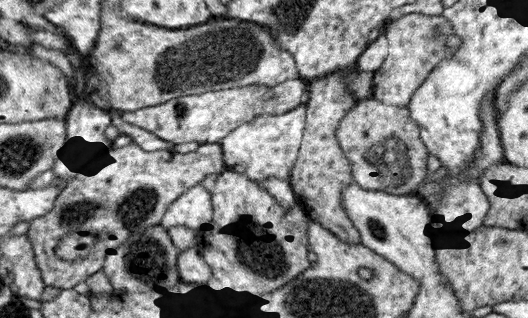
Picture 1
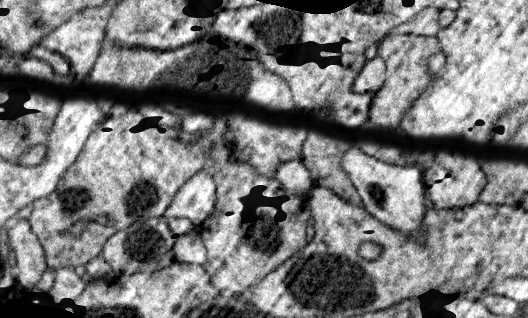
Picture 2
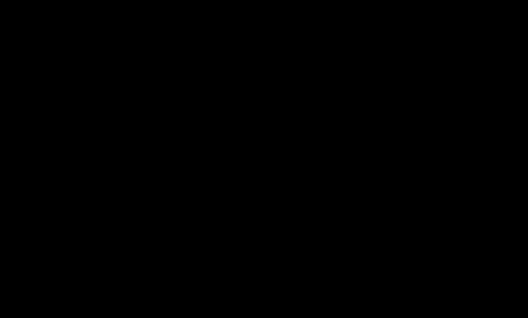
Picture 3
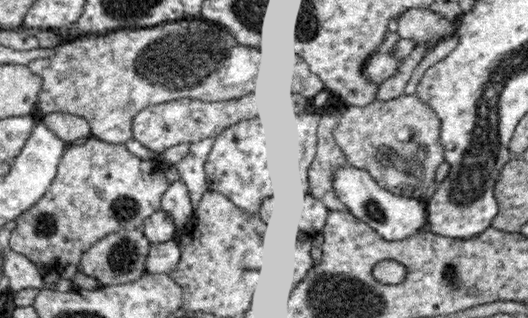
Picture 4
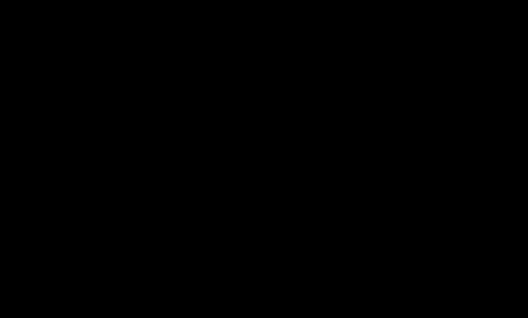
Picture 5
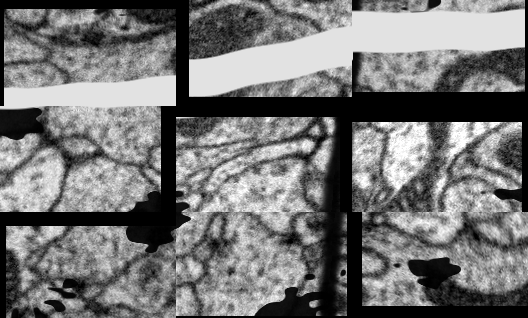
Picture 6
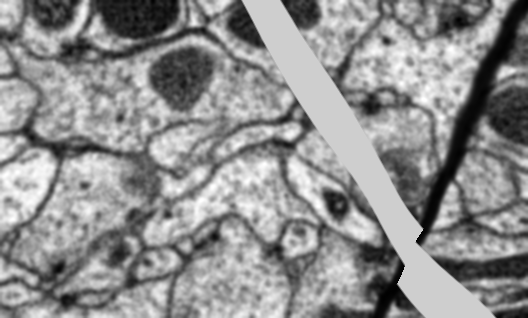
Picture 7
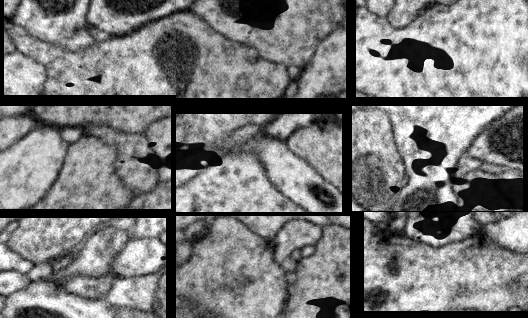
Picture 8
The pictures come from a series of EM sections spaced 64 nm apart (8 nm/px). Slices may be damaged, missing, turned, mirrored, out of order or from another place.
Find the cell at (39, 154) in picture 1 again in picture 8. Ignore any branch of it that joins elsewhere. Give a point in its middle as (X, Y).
(8, 130)

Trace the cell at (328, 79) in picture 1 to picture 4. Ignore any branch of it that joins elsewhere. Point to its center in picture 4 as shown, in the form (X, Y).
(328, 156)

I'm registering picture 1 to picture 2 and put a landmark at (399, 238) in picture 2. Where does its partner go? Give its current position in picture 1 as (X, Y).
(397, 264)

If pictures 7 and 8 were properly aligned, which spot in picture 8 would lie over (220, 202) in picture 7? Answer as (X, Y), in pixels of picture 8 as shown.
(205, 200)

